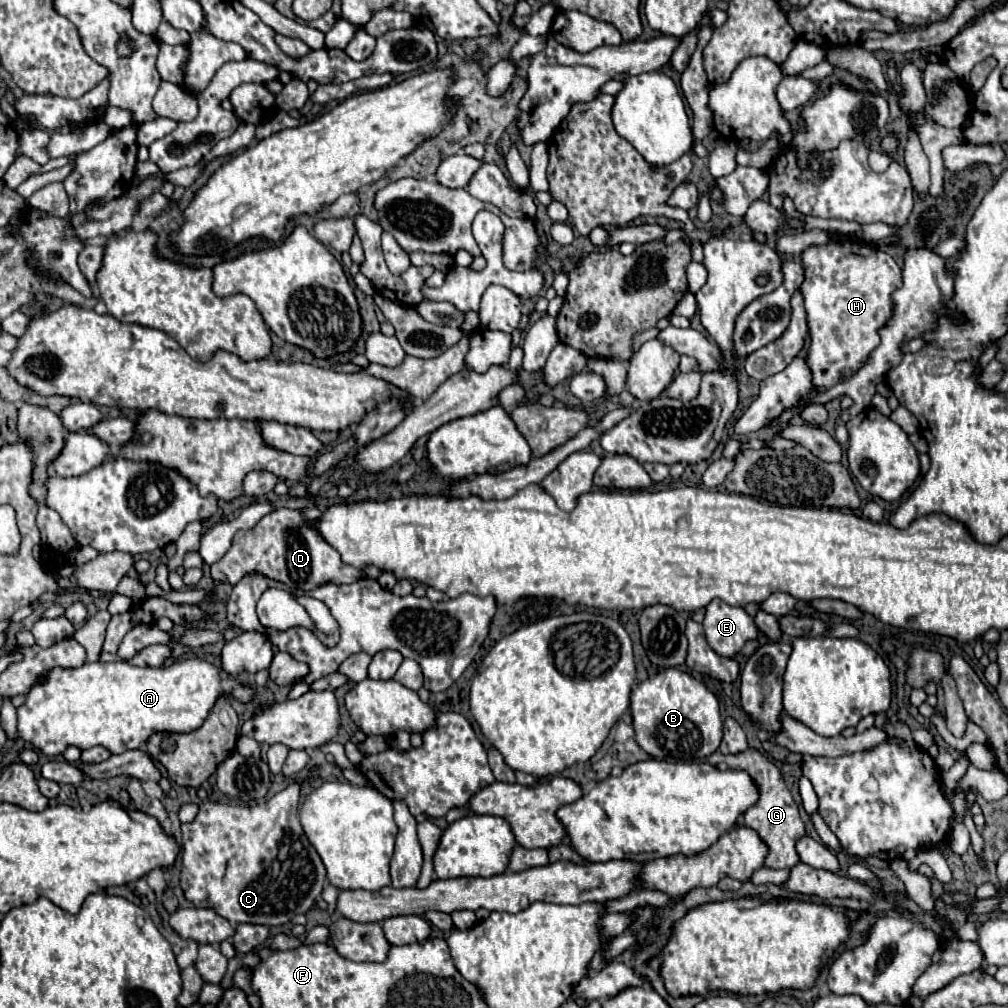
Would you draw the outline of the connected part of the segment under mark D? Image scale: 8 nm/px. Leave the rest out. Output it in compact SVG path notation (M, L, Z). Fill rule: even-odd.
M276 509L262 517L254 529L238 531L230 551L212 565L212 579L236 585L248 573L264 573L270 579L286 583L290 589L316 589L326 583L354 583L362 573L342 563L338 551L330 547L320 533L306 523L298 509Z

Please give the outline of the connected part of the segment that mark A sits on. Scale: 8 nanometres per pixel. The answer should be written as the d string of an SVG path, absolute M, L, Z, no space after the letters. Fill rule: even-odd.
M204 659L176 661L176 663L172 663L170 667L158 667L158 669L150 669L150 667L134 667L134 665L126 663L126 661L114 661L114 663L84 663L84 665L78 667L78 669L54 667L52 671L48 671L48 675L44 675L44 683L34 683L34 685L30 687L30 691L26 693L26 701L18 707L18 735L20 735L26 743L34 745L38 751L42 751L42 753L48 755L48 757L60 755L60 753L62 753L66 747L70 747L70 745L74 745L74 747L78 747L78 749L90 749L90 747L102 745L102 747L106 747L110 753L124 753L126 749L138 749L138 747L142 747L142 745L146 743L146 739L148 739L152 733L156 733L156 731L188 733L188 731L198 729L198 727L204 723L204 719L208 717L208 713L210 713L212 705L216 703L216 699L222 697L222 695L232 695L232 697L236 697L238 701L246 703L246 701L252 699L252 689L246 687L246 685L242 685L242 681L240 681L238 677L224 675L220 669L216 669L214 665L210 665L210 663L204 661Z

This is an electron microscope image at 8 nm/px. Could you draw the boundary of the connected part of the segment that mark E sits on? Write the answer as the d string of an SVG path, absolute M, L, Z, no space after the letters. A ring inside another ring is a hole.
M712 599L708 603L704 633L708 645L720 657L734 657L746 641L758 637L754 619L742 607L730 607L722 599Z

